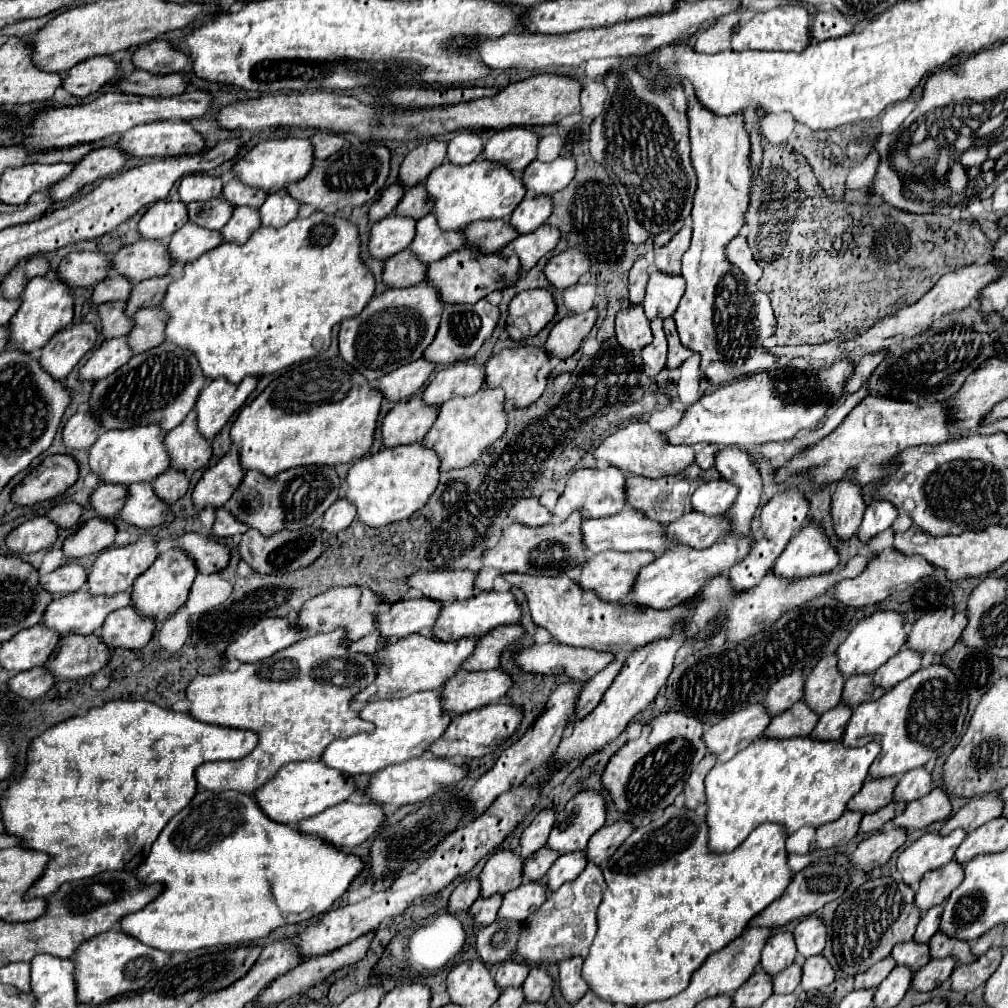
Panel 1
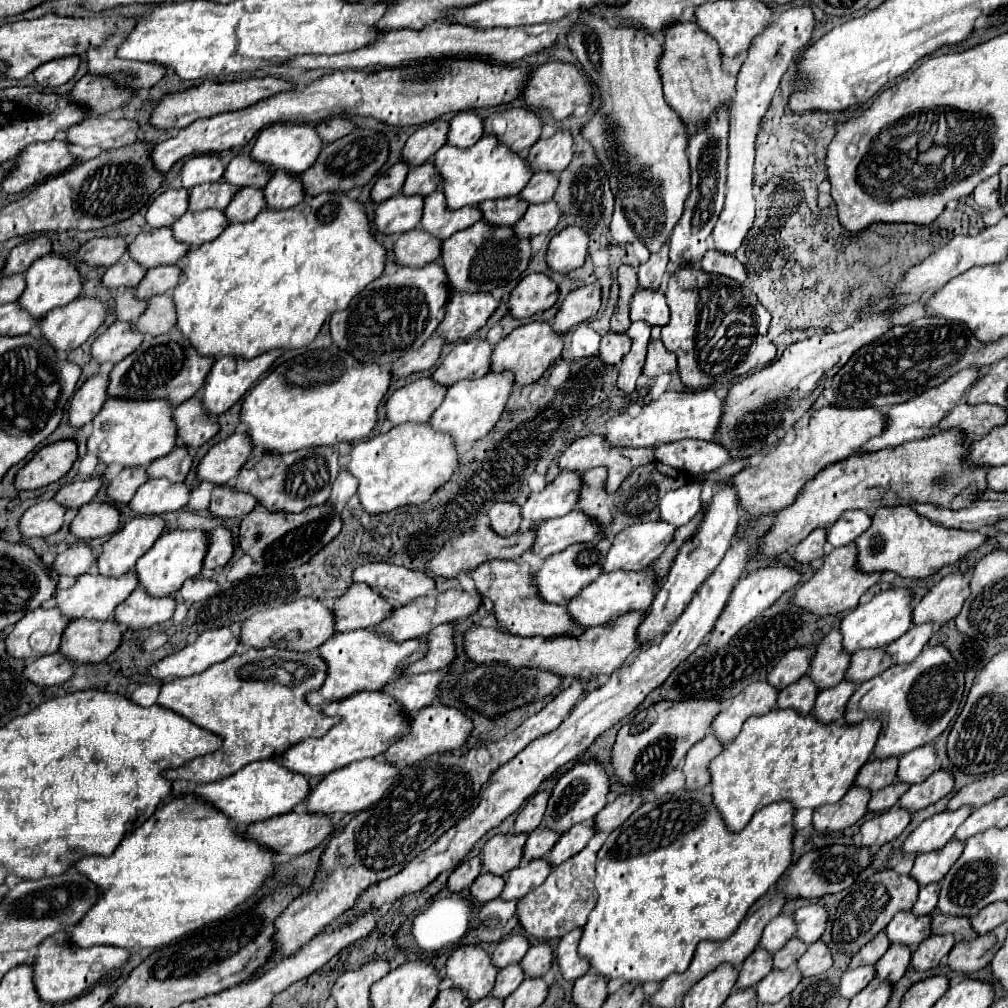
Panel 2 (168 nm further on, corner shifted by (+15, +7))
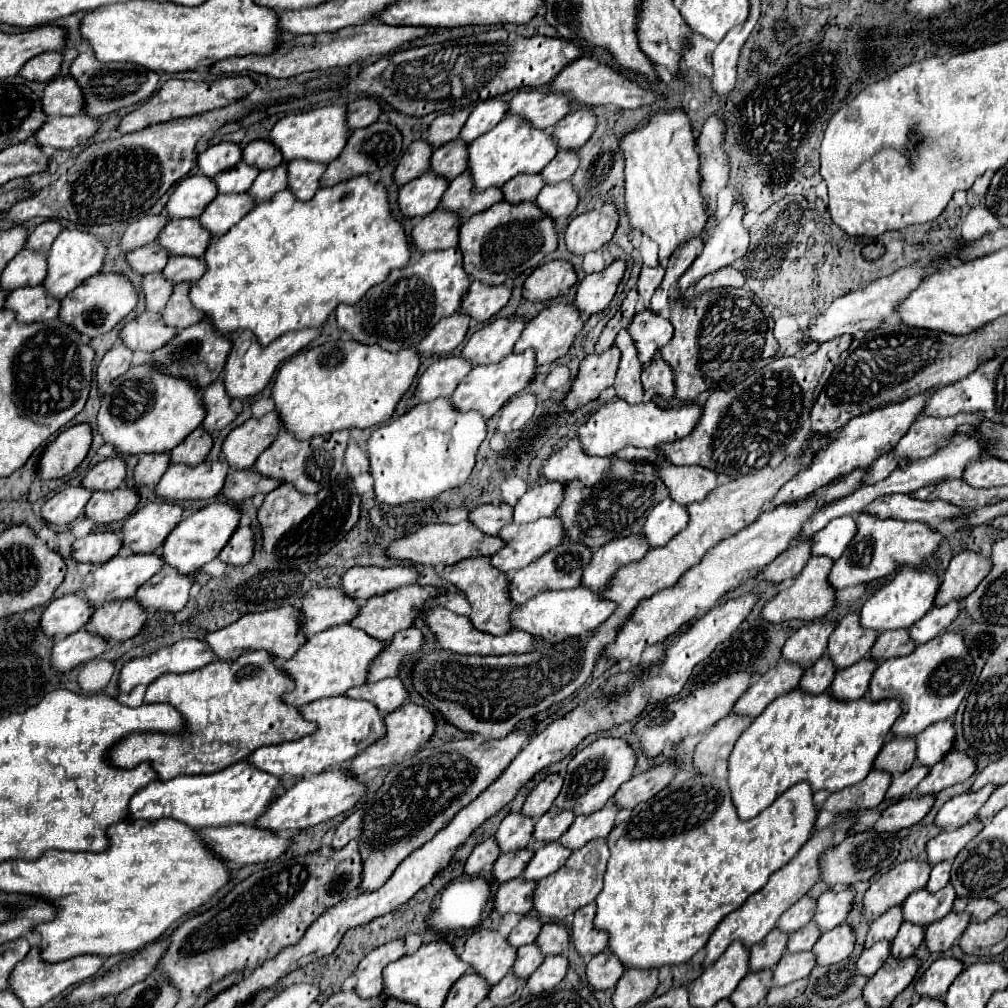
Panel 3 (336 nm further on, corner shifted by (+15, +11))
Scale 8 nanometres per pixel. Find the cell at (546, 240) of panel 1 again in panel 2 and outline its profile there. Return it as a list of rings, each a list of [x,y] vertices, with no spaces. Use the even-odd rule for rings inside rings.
[[[549,200],[549,202],[541,202],[541,204],[531,204],[527,208],[527,214],[515,224],[515,232],[519,238],[533,238],[541,232],[551,232],[557,222],[561,220],[563,212],[559,210],[559,206]]]

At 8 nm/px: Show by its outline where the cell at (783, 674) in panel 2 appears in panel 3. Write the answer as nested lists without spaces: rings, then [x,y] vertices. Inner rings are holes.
[[[815,622],[809,626],[799,628],[783,646],[781,658],[785,662],[793,662],[799,666],[809,668],[813,662],[819,660],[821,654],[825,654],[829,634],[835,630],[835,624],[827,622]]]

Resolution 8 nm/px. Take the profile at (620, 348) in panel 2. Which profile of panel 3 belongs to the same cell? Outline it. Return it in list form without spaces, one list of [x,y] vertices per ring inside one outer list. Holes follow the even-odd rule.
[[[613,344],[609,350],[601,354],[589,354],[581,360],[579,374],[565,396],[565,410],[573,412],[587,404],[589,400],[595,400],[605,388],[613,386],[615,372],[619,366],[621,350]]]

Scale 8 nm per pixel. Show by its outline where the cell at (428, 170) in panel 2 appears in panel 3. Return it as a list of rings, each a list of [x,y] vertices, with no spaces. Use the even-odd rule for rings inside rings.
[[[453,140],[437,148],[431,156],[431,166],[429,172],[435,176],[445,178],[447,182],[465,172],[465,162],[467,162],[467,144],[463,140]]]

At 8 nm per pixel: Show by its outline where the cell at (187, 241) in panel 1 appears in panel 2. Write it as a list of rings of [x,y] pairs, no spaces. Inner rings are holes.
[[[217,208],[201,210],[201,212],[187,212],[173,224],[173,234],[177,240],[201,246],[205,242],[215,240],[225,228],[229,226],[229,220],[225,212]]]

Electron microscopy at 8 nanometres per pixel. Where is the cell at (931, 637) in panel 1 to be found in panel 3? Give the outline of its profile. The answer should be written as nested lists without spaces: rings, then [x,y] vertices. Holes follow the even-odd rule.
[[[969,550],[957,554],[949,562],[949,568],[945,570],[941,588],[937,590],[935,606],[949,604],[951,600],[965,600],[977,588],[977,584],[987,576],[989,570],[991,570],[989,558]]]

